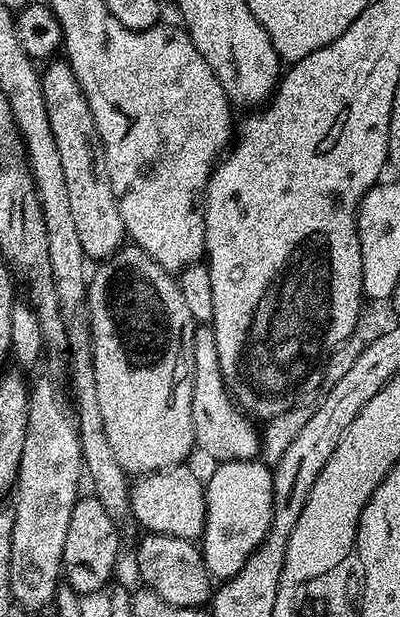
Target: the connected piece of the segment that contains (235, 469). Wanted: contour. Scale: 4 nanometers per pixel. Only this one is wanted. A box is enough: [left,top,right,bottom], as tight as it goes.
[201,459,274,581]

